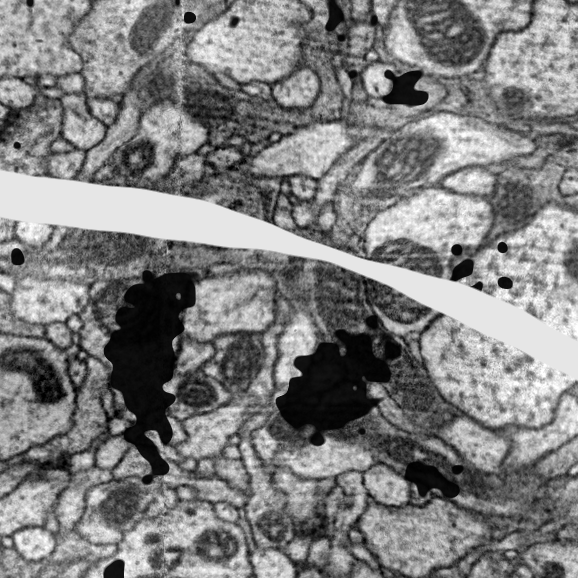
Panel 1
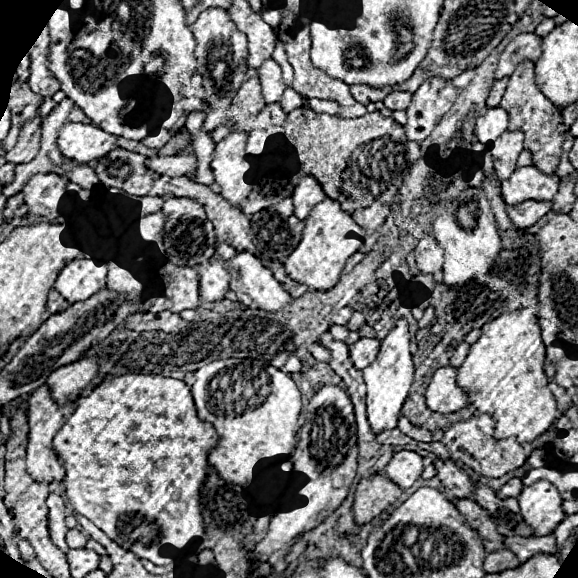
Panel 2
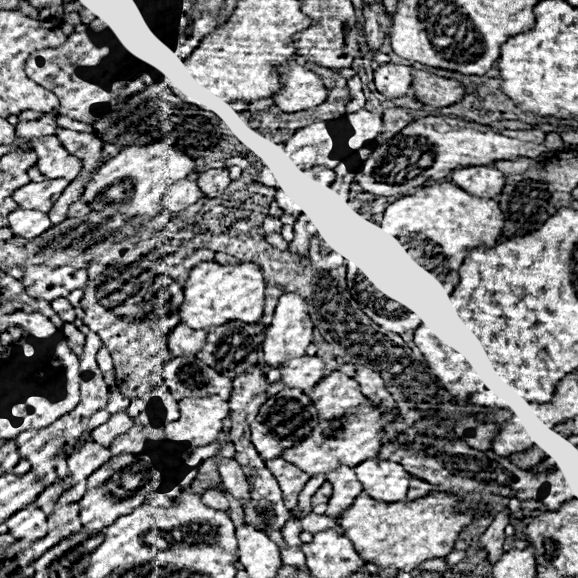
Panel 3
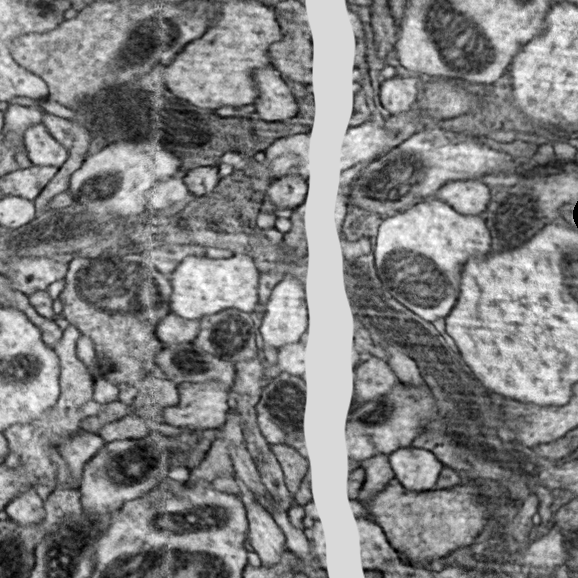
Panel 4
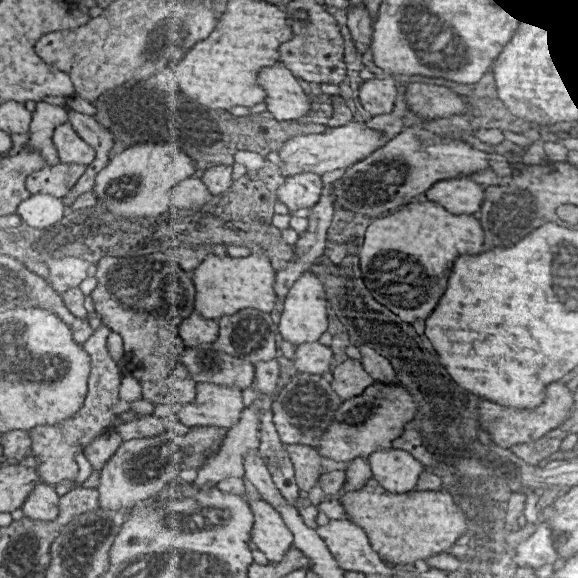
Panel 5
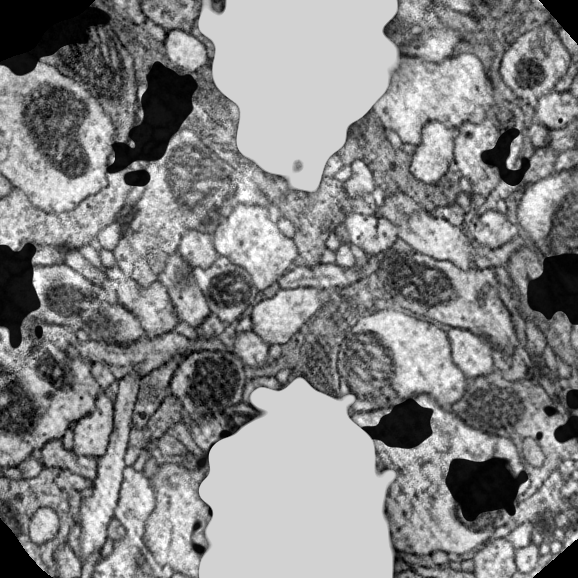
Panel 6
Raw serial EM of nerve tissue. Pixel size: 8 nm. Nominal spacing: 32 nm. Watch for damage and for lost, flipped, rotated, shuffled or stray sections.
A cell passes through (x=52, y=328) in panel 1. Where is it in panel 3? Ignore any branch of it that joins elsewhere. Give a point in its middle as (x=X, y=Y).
(x=64, y=308)

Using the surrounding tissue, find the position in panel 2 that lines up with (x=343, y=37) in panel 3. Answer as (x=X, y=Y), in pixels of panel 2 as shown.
(x=467, y=451)

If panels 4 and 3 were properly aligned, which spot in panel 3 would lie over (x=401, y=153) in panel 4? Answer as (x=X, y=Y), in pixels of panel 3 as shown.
(x=404, y=138)

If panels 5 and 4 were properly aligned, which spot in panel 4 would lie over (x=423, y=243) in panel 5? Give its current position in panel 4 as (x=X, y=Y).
(x=433, y=242)

